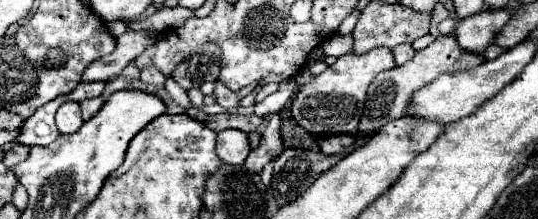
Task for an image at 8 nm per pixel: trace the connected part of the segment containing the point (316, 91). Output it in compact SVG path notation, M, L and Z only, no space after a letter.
M378 47L362 55L348 53L338 57L334 65L330 65L324 73L316 75L308 85L300 89L300 93L292 103L292 117L296 119L298 125L308 129L316 139L340 133L354 135L364 111L368 85L380 71L390 67L394 67L394 55L386 47Z

